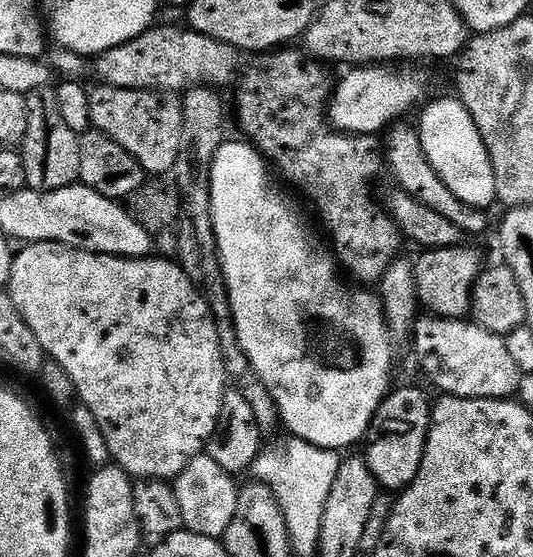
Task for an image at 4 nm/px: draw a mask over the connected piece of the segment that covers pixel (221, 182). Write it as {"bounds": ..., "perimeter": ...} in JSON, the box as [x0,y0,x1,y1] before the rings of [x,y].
{"bounds":[210,140,394,451],"perimeter":[[[245,140],[223,141],[220,151],[216,151],[216,159],[212,163],[212,175],[210,176],[210,198],[212,199],[212,230],[213,239],[218,246],[219,263],[222,264],[223,277],[226,280],[227,291],[230,293],[231,315],[234,317],[235,330],[238,332],[240,347],[244,355],[251,361],[256,375],[270,389],[275,407],[278,409],[278,416],[281,424],[287,425],[293,436],[299,437],[302,441],[312,443],[321,449],[332,449],[343,451],[349,445],[354,445],[358,440],[361,442],[367,436],[370,425],[377,415],[382,401],[391,392],[390,372],[394,369],[394,345],[392,334],[386,324],[384,310],[379,298],[370,294],[371,290],[366,287],[355,287],[353,284],[345,285],[338,278],[340,274],[336,258],[329,248],[306,226],[306,221],[294,210],[294,205],[286,201],[286,197],[270,182],[271,170],[261,153],[253,145]]]}

